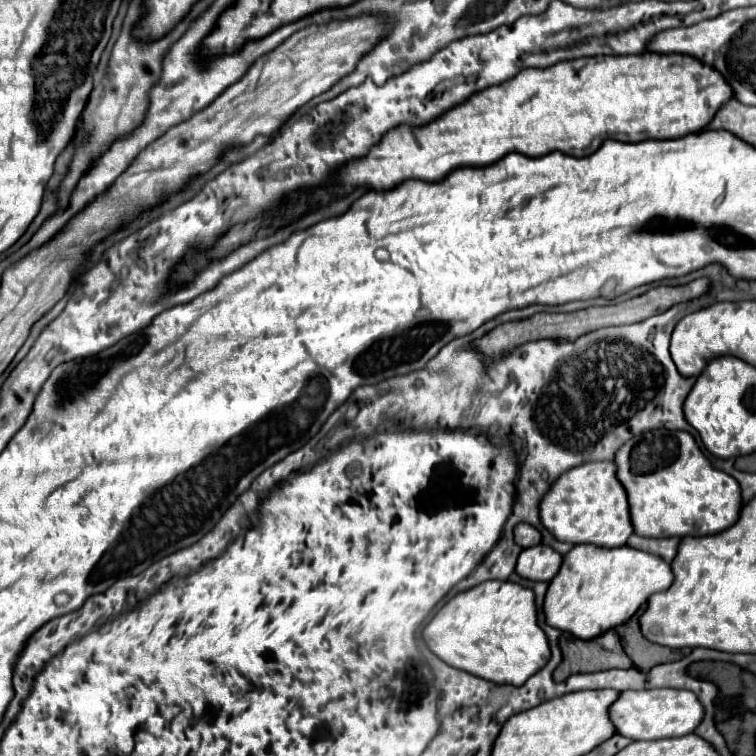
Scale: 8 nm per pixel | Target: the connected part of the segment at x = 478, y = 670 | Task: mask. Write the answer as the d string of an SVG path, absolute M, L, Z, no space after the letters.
M490 579L454 595L422 629L422 639L450 667L494 683L522 685L550 659L546 635L536 623L534 591L512 581Z

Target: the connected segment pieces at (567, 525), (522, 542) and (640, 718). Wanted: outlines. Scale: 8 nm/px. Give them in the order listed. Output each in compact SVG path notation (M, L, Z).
M594 461L562 473L542 497L540 521L558 539L572 545L592 543L598 547L620 547L632 535L628 499L614 473L612 461Z
M518 523L518 527L514 529L514 541L520 547L534 547L534 545L538 545L542 541L542 537L540 537L540 531L534 529L532 525Z
M644 689L644 691L622 691L612 703L608 717L620 735L632 741L654 741L666 737L682 737L694 733L700 725L704 709L692 691L684 689Z

